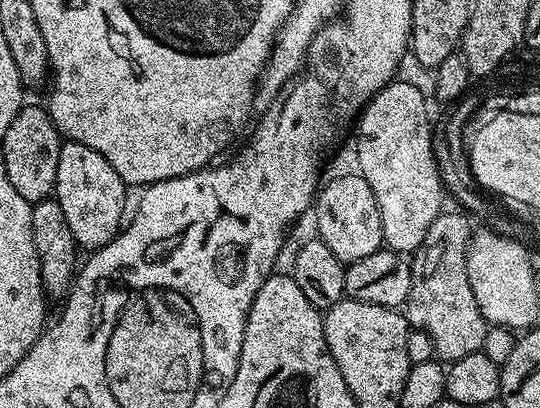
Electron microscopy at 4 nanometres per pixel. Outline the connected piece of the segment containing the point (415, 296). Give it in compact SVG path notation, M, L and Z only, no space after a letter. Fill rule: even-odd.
M447 209L440 213L433 225L429 225L425 241L421 241L421 245L410 256L411 288L405 304L408 324L431 338L436 356L443 361L454 361L469 357L469 353L482 351L489 326L481 309L477 309L477 297L473 297L473 289L469 289L467 246L473 226L462 210L456 210Z

